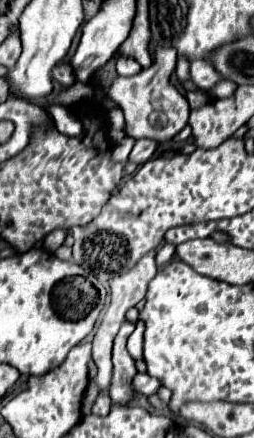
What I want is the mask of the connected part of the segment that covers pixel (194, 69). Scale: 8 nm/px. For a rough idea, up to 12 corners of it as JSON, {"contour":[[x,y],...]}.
{"contour":[[190,61],[192,83],[208,91],[222,77],[208,61]]}

